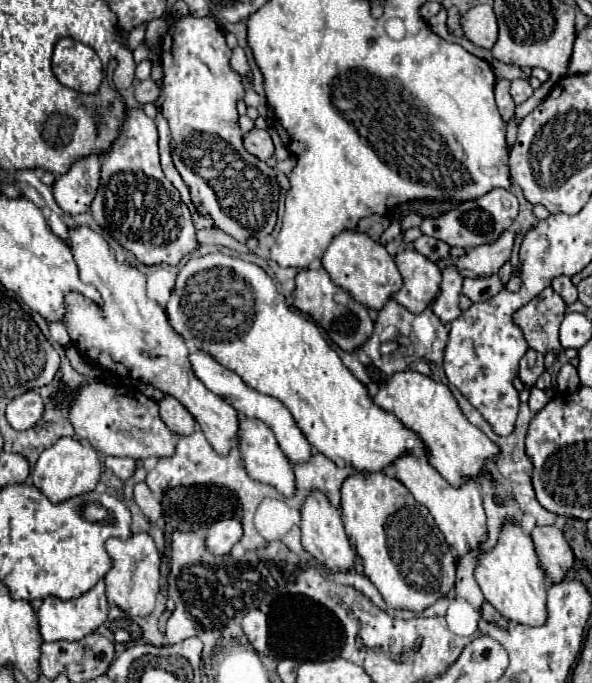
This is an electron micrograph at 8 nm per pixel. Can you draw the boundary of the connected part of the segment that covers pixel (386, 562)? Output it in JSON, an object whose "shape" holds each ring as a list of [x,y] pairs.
{"shape":[[[384,473],[350,475],[342,485],[340,509],[346,535],[350,537],[350,541],[356,547],[356,553],[362,559],[364,575],[376,585],[390,609],[410,609],[420,613],[454,589],[456,557],[450,545],[444,541],[444,535],[436,527],[436,521],[430,515],[430,511],[424,505],[420,505],[398,479],[388,477]]]}

